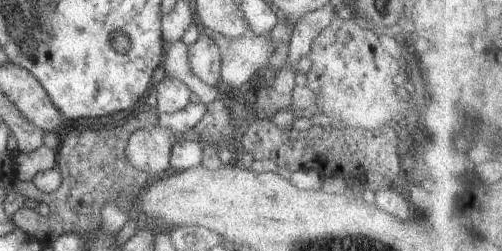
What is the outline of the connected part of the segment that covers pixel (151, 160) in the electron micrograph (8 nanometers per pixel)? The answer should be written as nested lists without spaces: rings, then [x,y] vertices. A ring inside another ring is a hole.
[[[159,126],[136,130],[126,144],[127,158],[136,169],[154,178],[171,166],[171,151],[176,137],[178,134],[171,129]]]

